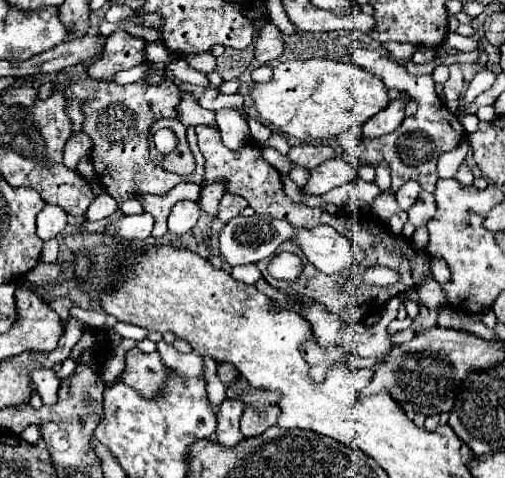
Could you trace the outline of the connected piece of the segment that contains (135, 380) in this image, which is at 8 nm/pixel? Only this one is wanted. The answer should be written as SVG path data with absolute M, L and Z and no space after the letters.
M131 348L125 352L125 370L121 372L121 380L123 384L137 388L147 398L159 392L167 374L169 372L161 364L157 352L145 354L139 348Z

